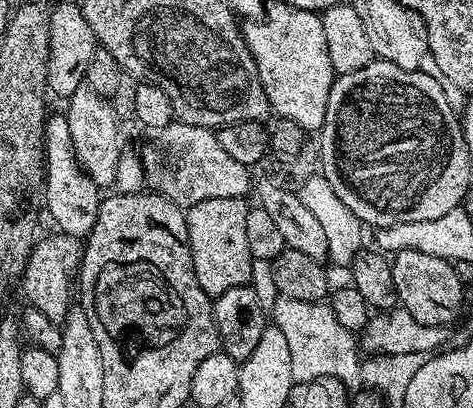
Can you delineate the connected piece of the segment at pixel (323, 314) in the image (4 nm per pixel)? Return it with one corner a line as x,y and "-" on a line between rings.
278,296
271,310
271,321
283,331
287,347
291,347
294,382
319,380
321,377
334,377
348,387
360,382
363,357
359,352
358,338
353,331
340,325
328,304

